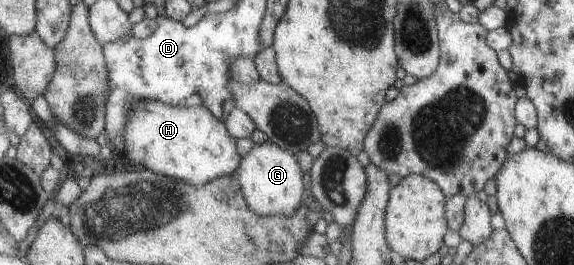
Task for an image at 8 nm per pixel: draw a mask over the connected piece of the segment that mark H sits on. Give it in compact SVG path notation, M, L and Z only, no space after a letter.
M154 100L138 102L130 113L125 140L126 151L123 159L141 164L142 167L161 176L182 180L194 187L205 186L208 182L224 176L234 176L242 162L237 141L230 135L224 121L202 106L176 107Z

